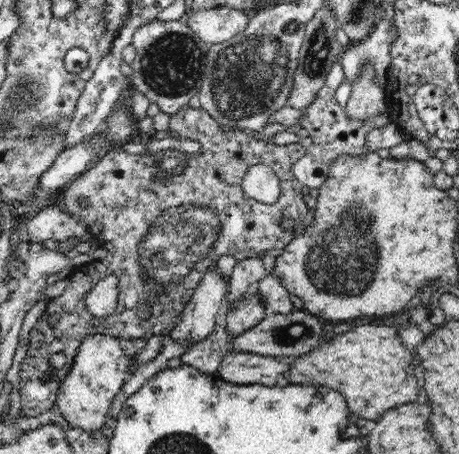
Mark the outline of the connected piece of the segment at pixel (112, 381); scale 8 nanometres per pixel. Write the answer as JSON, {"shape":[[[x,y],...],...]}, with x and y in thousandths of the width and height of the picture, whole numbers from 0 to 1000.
{"shape":[[[224,736],[183,742],[183,753],[168,767],[166,784],[150,804],[144,833],[126,855],[120,881],[142,938],[170,941],[187,952],[209,952],[227,938],[248,872],[281,830],[279,793],[253,742]]]}

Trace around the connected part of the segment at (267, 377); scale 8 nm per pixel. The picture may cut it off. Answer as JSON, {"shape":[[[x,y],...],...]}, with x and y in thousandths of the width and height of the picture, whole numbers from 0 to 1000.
{"shape":[[[505,773],[488,784],[479,811],[471,815],[479,833],[521,846],[606,846],[606,833],[619,828],[627,802],[610,797],[599,784],[571,784],[549,775]]]}

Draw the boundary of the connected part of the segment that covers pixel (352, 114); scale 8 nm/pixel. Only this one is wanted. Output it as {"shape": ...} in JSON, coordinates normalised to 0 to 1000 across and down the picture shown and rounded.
{"shape":[[[806,134],[795,143],[786,167],[767,183],[767,196],[752,236],[763,267],[813,269],[821,251],[834,249],[845,229],[839,225],[839,194],[819,183],[819,156]]]}

